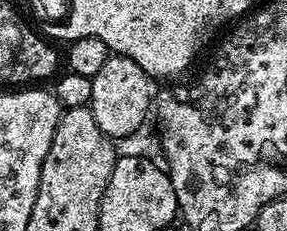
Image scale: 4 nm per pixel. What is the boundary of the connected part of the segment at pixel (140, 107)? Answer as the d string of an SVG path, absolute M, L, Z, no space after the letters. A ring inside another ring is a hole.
M110 54L99 74L93 76L91 98L87 105L91 114L95 114L99 130L103 130L103 134L107 134L114 142L135 135L144 126L145 119L151 116L151 105L155 100L153 84L154 81L143 70L143 66L139 66L139 62L126 56Z

